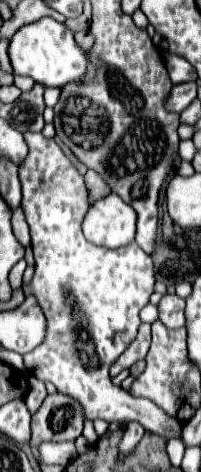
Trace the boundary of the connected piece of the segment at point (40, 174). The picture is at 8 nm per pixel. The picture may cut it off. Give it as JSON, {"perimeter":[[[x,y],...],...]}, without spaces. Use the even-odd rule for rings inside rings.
{"perimeter":[[[25,132],[25,142],[29,146],[27,158],[19,166],[19,180],[23,188],[21,208],[31,230],[31,248],[35,254],[35,276],[31,284],[23,286],[25,294],[33,294],[47,318],[47,340],[37,346],[37,350],[23,356],[27,370],[39,380],[49,380],[63,394],[77,398],[85,410],[87,418],[103,418],[105,422],[131,422],[137,420],[145,430],[163,436],[165,440],[181,438],[181,422],[169,416],[165,410],[155,406],[145,398],[133,398],[121,386],[115,386],[109,376],[111,364],[129,348],[137,330],[141,326],[139,310],[149,304],[149,296],[155,290],[155,266],[153,258],[145,254],[137,244],[125,248],[103,248],[93,246],[83,236],[83,218],[89,212],[91,200],[85,178],[77,172],[71,160],[63,154],[53,138],[45,138],[41,132]]]}

